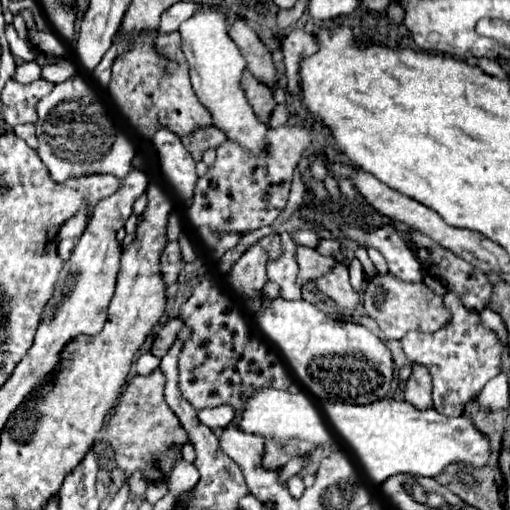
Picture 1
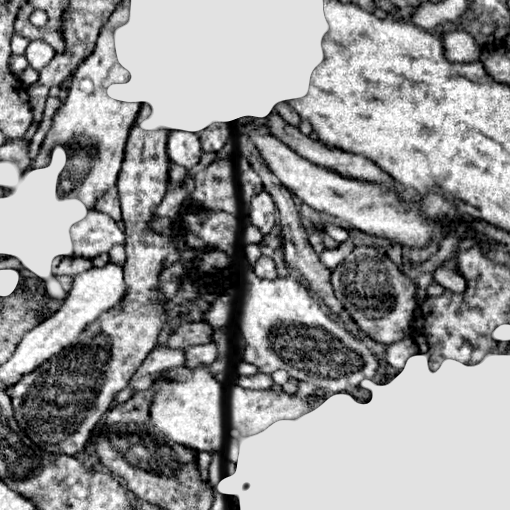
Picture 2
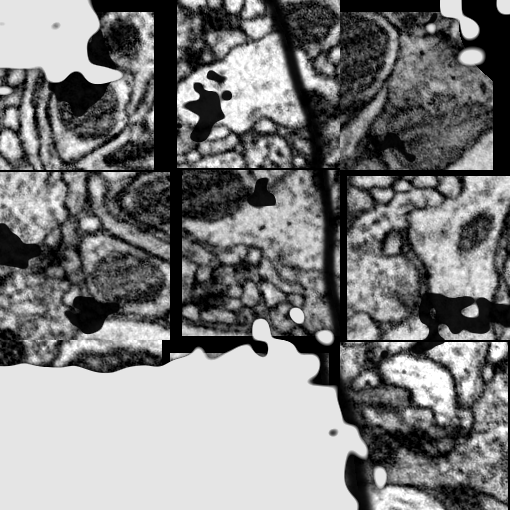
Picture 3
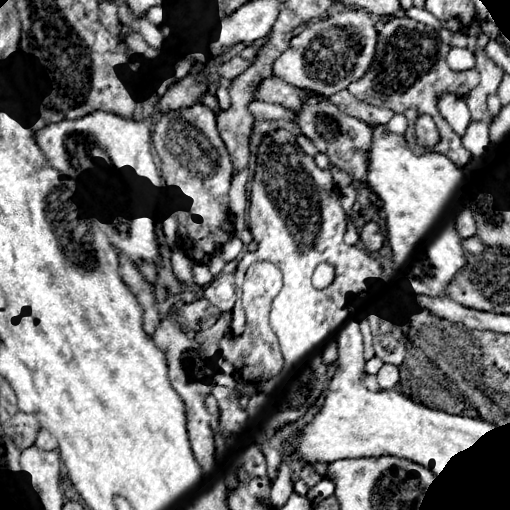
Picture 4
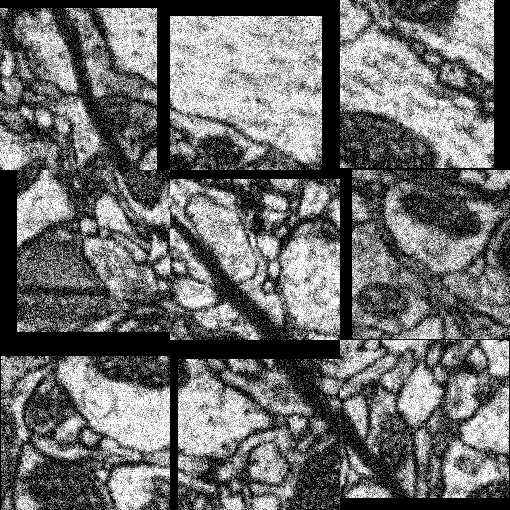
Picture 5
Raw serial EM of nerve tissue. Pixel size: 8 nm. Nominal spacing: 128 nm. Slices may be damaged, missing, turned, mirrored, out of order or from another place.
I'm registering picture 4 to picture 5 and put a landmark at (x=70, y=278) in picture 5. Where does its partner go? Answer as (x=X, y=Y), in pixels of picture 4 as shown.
(x=428, y=360)

